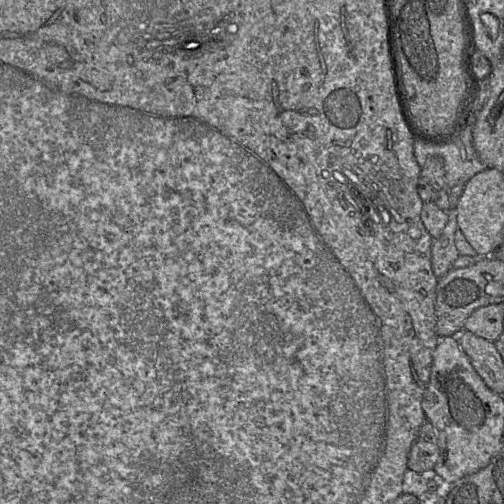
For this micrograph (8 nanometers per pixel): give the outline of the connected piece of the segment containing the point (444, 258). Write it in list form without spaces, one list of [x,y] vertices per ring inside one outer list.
[[[448,210],[448,221],[441,236],[434,239],[431,247],[431,266],[436,278],[443,277],[453,268],[454,261],[459,257],[459,252],[455,246],[455,232],[458,229],[457,211]]]

